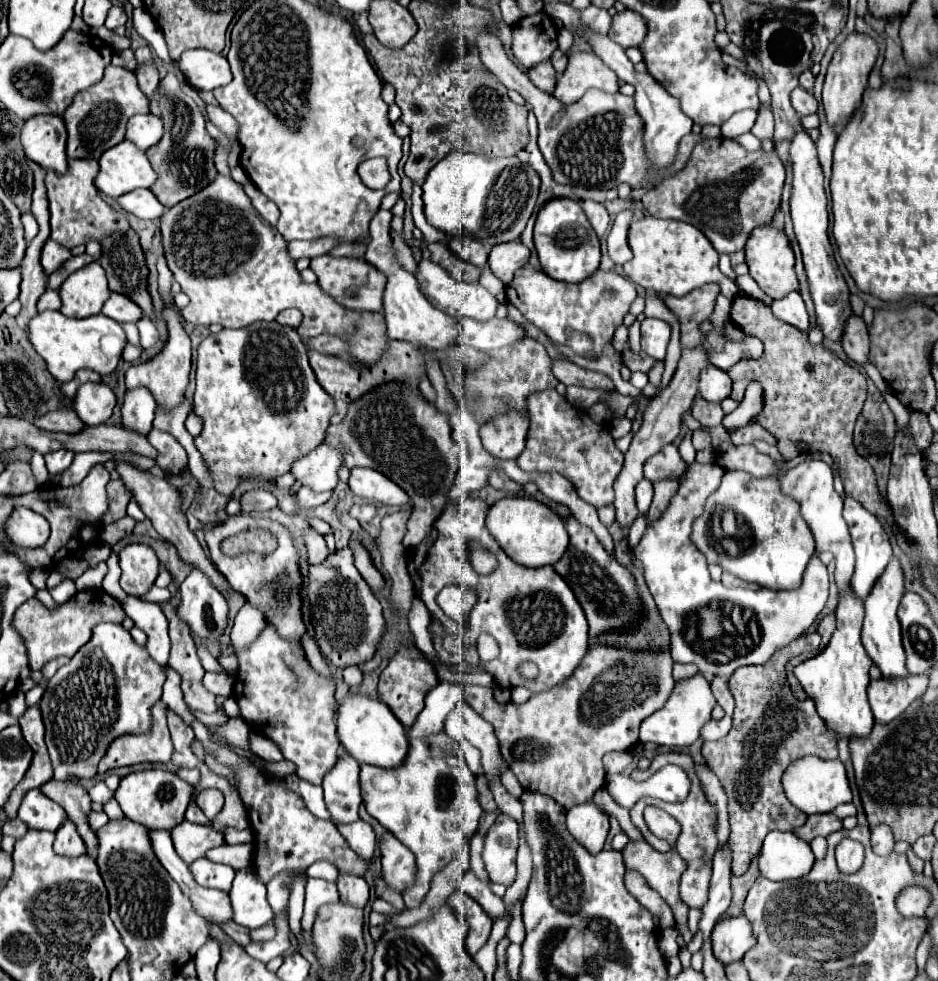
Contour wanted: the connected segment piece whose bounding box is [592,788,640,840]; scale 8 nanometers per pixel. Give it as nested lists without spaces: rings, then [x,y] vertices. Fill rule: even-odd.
[[[600,788],[596,794],[594,794],[594,798],[592,798],[592,802],[596,802],[596,806],[600,806],[606,814],[610,814],[610,816],[614,816],[614,818],[618,818],[622,824],[624,824],[624,828],[626,828],[626,832],[632,836],[632,840],[634,838],[638,838],[640,836],[640,832],[636,832],[636,828],[630,824],[630,818],[628,818],[628,810],[624,810],[624,808],[620,808],[608,794],[606,794],[606,790],[604,788]]]

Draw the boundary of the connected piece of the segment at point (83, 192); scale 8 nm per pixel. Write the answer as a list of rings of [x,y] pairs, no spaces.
[[[68,158],[68,170],[64,174],[46,170],[46,188],[48,188],[50,214],[52,214],[50,238],[66,248],[88,244],[90,240],[102,242],[106,236],[112,236],[114,232],[126,232],[130,228],[126,216],[110,208],[100,198],[100,192],[94,186],[96,174],[98,174],[98,162],[88,158],[78,158],[78,160]]]

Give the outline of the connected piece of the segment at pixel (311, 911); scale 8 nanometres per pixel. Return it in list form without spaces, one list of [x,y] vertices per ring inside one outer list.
[[[308,878],[308,882],[306,882],[306,906],[304,906],[304,916],[302,916],[302,930],[310,932],[318,910],[326,904],[332,904],[332,902],[338,902],[336,884],[320,880],[320,878]]]

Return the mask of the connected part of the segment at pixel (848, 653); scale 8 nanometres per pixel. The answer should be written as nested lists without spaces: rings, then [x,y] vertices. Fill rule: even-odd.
[[[852,586],[838,598],[836,606],[836,630],[828,642],[828,646],[814,658],[808,658],[792,668],[792,674],[804,688],[804,692],[816,702],[818,714],[828,722],[832,730],[836,730],[836,736],[868,736],[868,732],[874,726],[872,710],[868,704],[866,688],[868,688],[868,670],[872,666],[872,660],[868,658],[862,640],[862,618],[864,618],[864,604],[856,594],[852,594]]]

